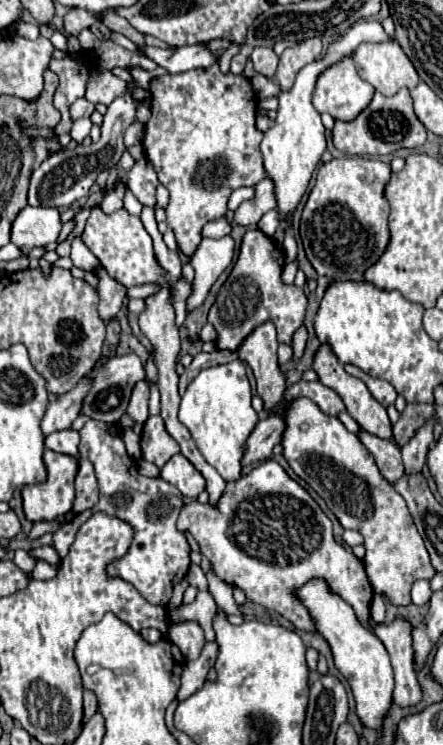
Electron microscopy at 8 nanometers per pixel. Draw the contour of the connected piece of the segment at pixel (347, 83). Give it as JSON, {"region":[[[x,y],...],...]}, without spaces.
{"region":[[[343,58],[319,74],[313,106],[317,112],[329,112],[339,120],[353,120],[363,108],[369,106],[375,88],[361,80],[353,60]]]}

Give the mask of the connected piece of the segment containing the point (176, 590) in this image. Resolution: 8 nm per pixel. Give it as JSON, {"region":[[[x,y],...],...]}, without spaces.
{"region":[[[183,579],[182,581],[180,581],[174,586],[171,600],[167,605],[167,608],[169,610],[176,608],[177,606],[179,606],[179,604],[182,603],[184,592],[188,586],[189,583],[185,579]]]}

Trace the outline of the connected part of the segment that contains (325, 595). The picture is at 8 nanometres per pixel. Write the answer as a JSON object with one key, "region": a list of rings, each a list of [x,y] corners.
{"region":[[[323,578],[309,580],[297,588],[295,596],[309,610],[309,616],[315,622],[315,630],[329,642],[337,670],[349,680],[349,686],[355,696],[355,712],[363,726],[379,728],[381,716],[389,710],[393,700],[393,668],[383,648],[383,642],[373,634],[373,630],[359,624],[355,610],[341,598],[331,592],[331,586]]]}

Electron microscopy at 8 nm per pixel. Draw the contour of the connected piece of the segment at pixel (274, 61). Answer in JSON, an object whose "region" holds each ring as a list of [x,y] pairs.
{"region":[[[255,48],[251,54],[253,66],[259,74],[263,74],[265,78],[273,78],[277,64],[279,64],[279,56],[273,52],[273,48]]]}

